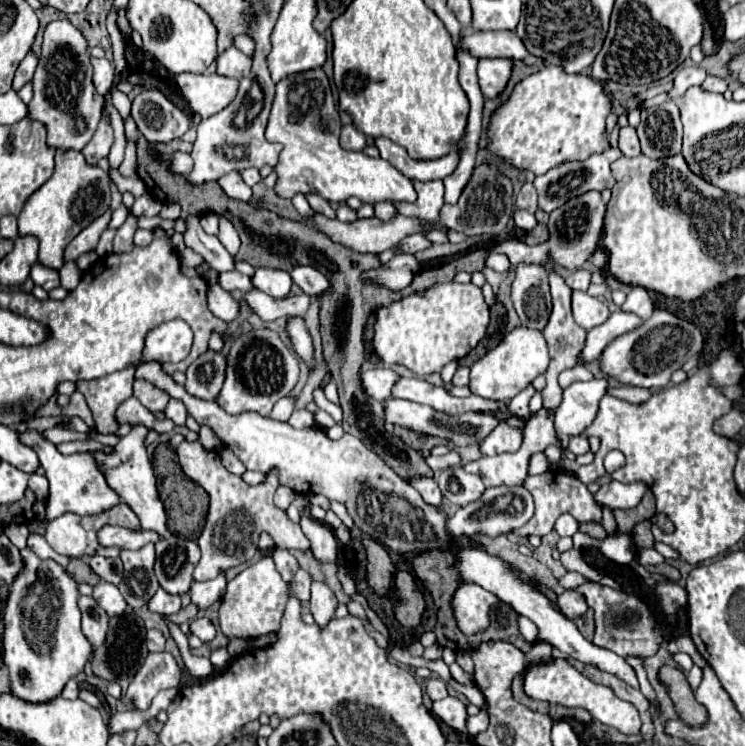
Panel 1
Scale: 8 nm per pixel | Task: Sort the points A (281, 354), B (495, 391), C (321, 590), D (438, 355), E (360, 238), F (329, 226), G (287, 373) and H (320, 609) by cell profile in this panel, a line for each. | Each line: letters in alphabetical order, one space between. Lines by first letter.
A G
B
C H
D
E F

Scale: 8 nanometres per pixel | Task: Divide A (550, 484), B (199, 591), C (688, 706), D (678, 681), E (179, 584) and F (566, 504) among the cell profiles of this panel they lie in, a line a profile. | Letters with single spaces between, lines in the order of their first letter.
A F
B
C D
E

